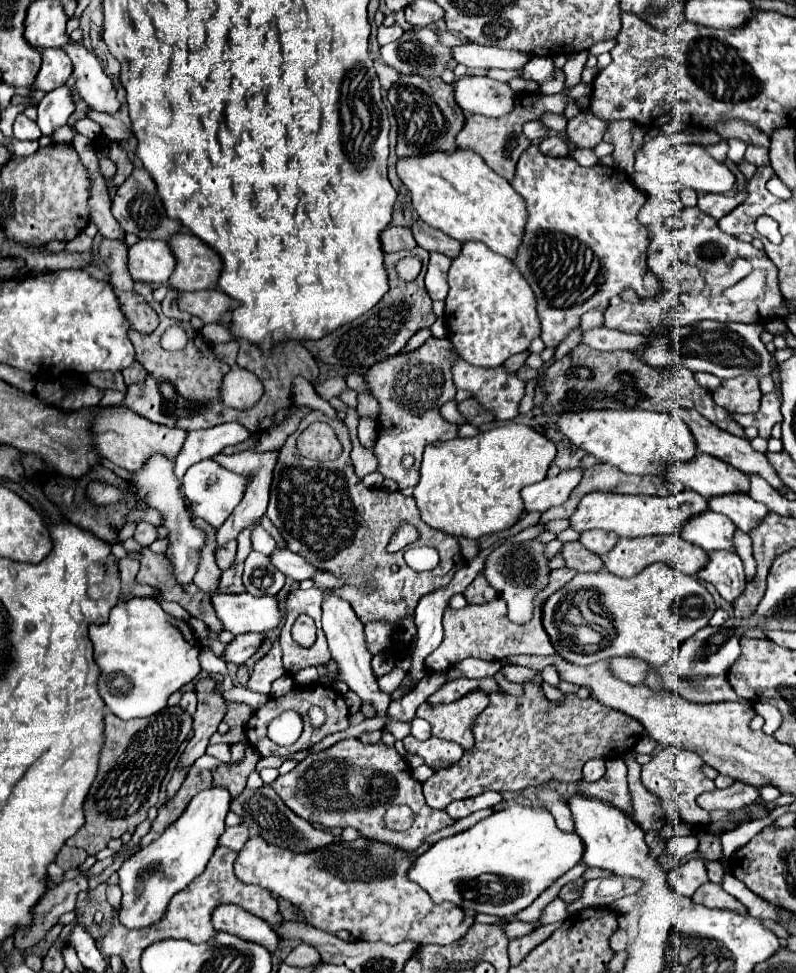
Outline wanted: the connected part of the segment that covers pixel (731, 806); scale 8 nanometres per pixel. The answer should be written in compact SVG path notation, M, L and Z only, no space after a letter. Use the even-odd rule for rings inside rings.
M735 782L733 786L719 790L715 788L713 792L705 792L699 796L699 806L713 812L713 810L737 810L743 808L759 798L759 790L755 786Z

